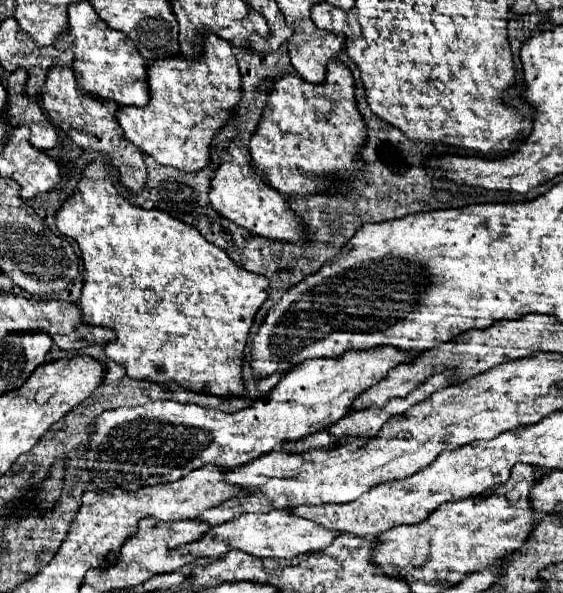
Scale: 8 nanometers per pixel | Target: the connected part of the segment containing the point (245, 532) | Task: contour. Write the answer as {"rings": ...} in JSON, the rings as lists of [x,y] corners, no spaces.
{"rings":[[[270,510],[263,514],[242,514],[216,528],[210,528],[200,540],[196,540],[192,544],[182,544],[180,548],[176,548],[176,552],[192,554],[192,556],[206,556],[206,558],[220,558],[222,554],[236,549],[244,550],[256,557],[286,558],[288,560],[298,554],[304,554],[304,552],[318,552],[318,550],[328,548],[328,544],[332,544],[332,540],[338,534],[340,532],[326,530],[312,520],[298,518],[298,516],[290,514],[290,510]]]}

